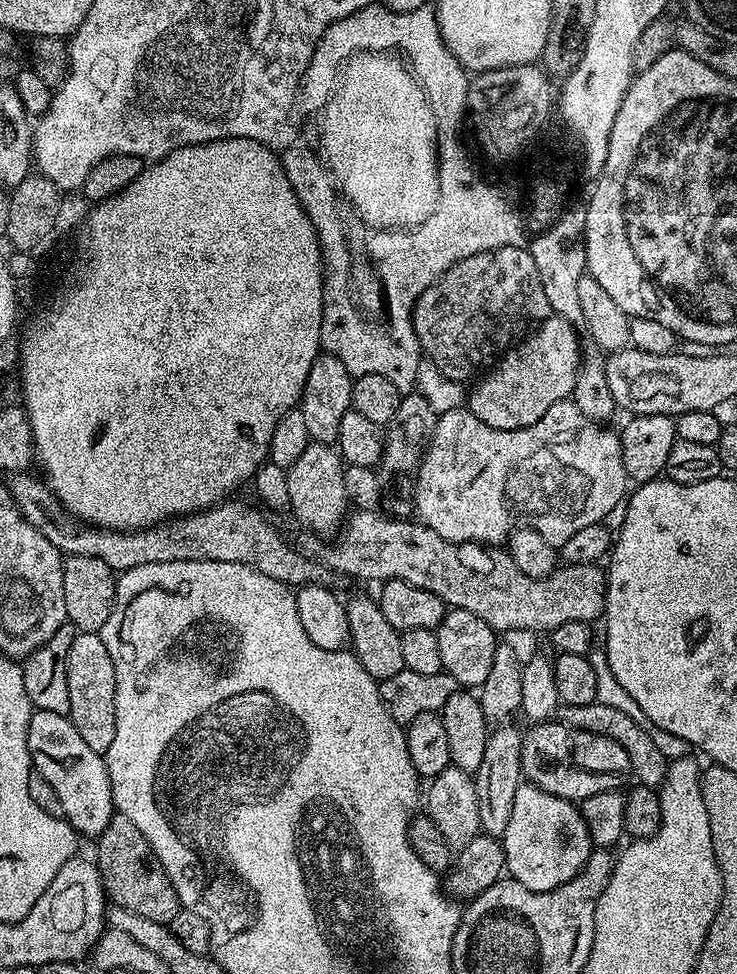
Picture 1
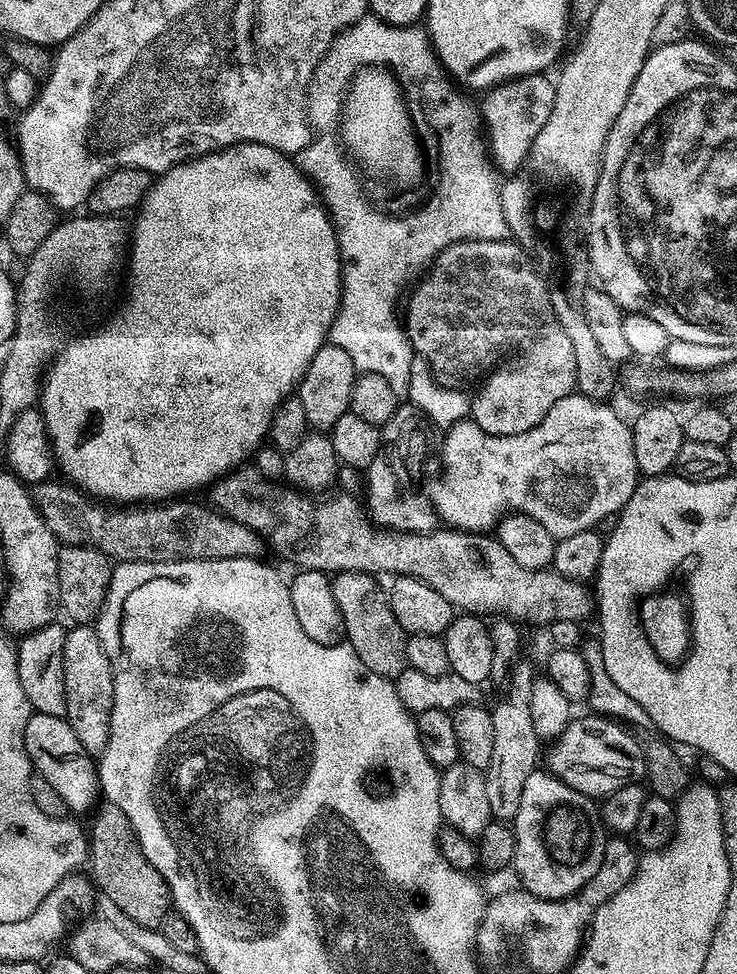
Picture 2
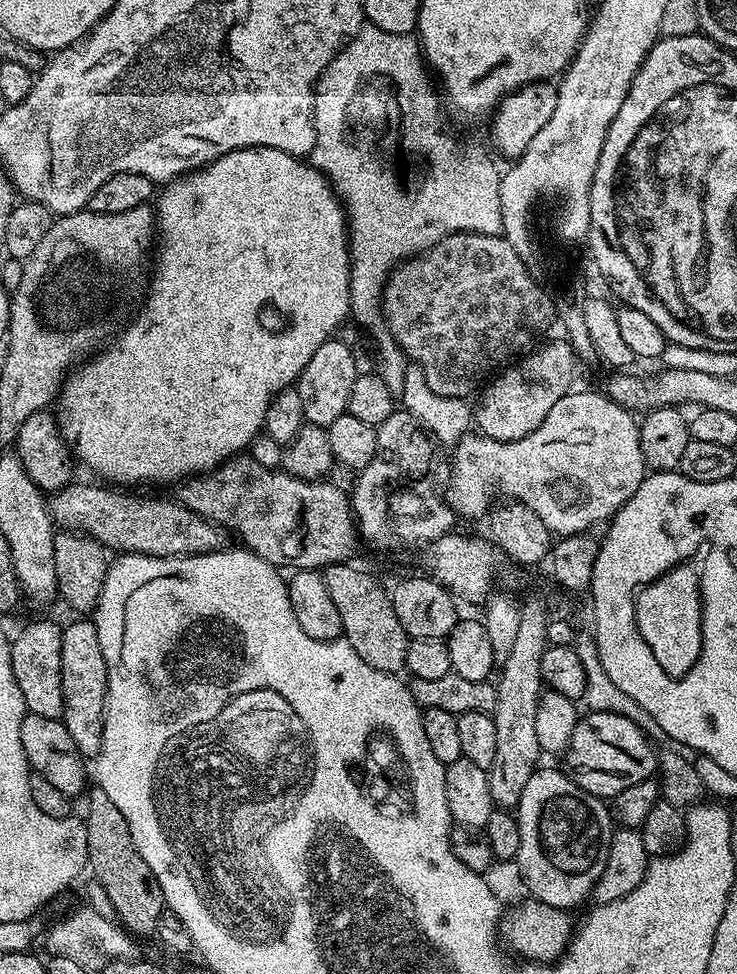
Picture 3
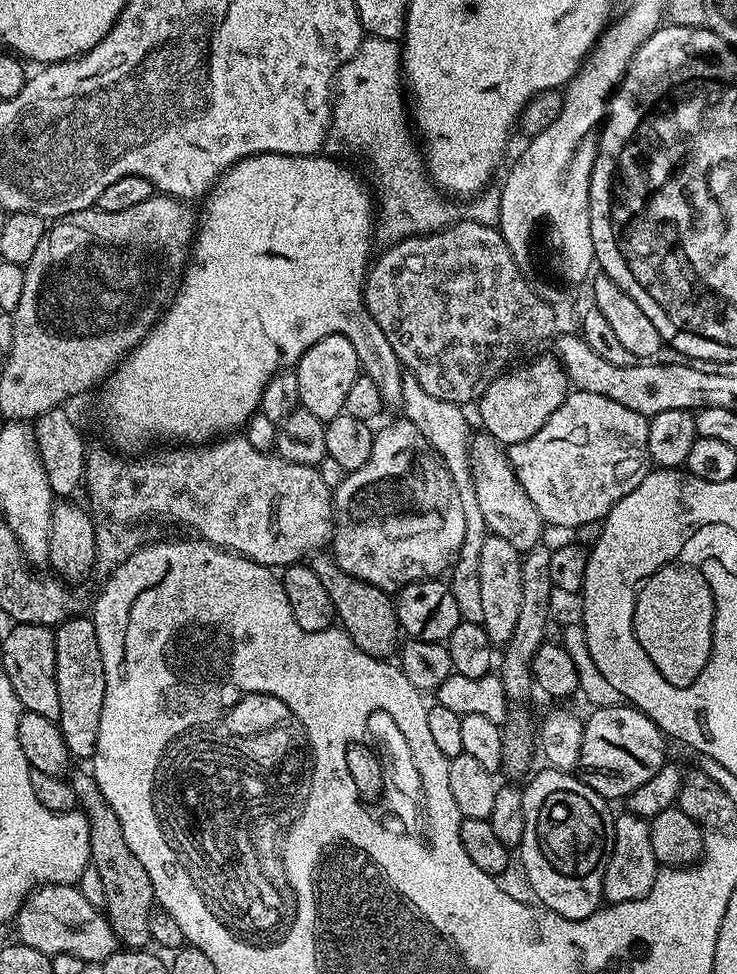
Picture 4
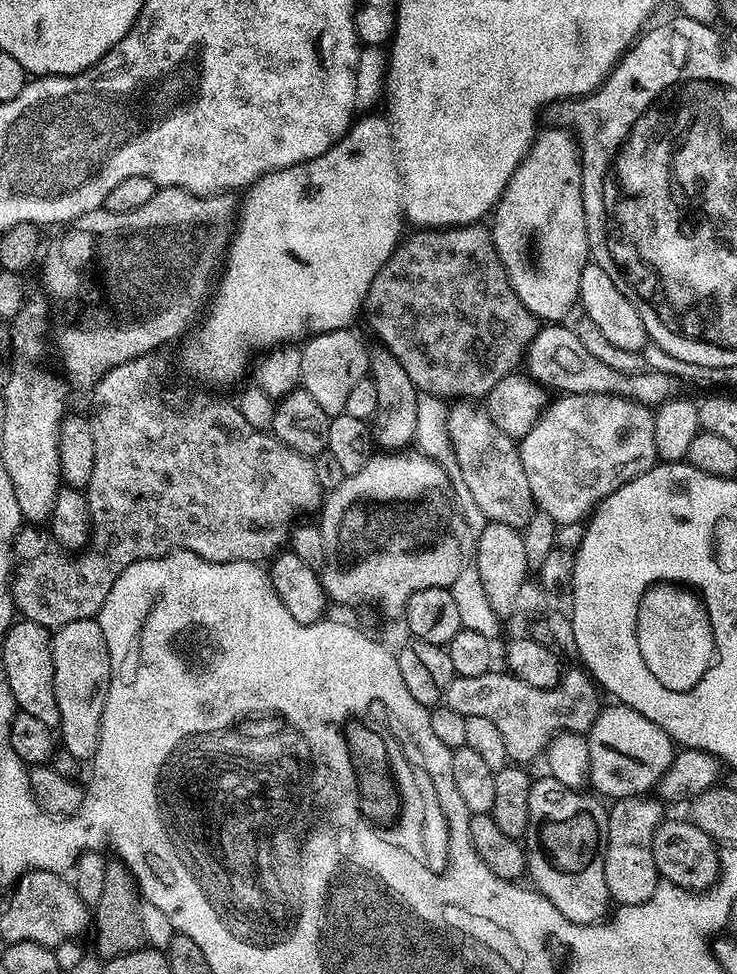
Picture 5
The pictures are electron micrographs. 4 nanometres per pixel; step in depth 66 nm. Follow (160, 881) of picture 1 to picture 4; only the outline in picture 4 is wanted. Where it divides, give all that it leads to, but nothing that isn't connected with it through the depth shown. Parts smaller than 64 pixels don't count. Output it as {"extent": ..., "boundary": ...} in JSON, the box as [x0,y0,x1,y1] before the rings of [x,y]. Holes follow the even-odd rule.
{"extent":[70,771,154,950],"boundary":[[[73,771],[70,776],[70,783],[76,795],[77,805],[82,809],[84,817],[88,819],[88,851],[91,867],[98,870],[98,878],[102,878],[102,890],[104,891],[103,913],[108,917],[117,941],[128,950],[144,950],[149,947],[152,935],[150,934],[150,918],[154,911],[154,897],[150,886],[150,876],[146,870],[142,870],[142,864],[134,854],[130,854],[130,848],[126,846],[126,840],[122,834],[122,826],[118,822],[118,816],[106,802],[98,782],[92,777],[91,771]]]}

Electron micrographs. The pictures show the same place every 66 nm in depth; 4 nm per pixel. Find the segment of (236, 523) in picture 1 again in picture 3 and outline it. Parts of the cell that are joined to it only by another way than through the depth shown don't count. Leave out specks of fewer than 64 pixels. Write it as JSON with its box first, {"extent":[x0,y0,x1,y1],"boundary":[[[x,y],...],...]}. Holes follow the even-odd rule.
{"extent":[46,482,225,556],"boundary":[[[73,482],[51,493],[46,503],[53,525],[93,536],[99,544],[116,554],[197,556],[203,552],[219,552],[225,547],[225,529],[175,499],[139,500],[136,496],[115,496],[107,492],[112,490],[104,488]]]}

